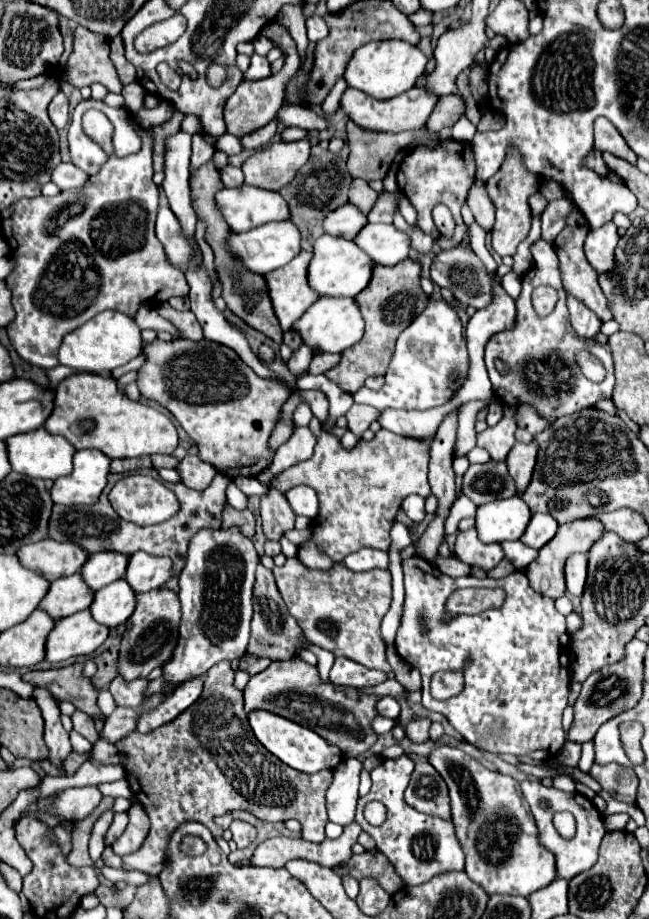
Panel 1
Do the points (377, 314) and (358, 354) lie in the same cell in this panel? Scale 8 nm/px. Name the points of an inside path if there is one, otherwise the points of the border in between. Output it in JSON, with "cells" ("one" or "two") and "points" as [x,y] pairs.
{"cells":"one","points":[[372,336]]}

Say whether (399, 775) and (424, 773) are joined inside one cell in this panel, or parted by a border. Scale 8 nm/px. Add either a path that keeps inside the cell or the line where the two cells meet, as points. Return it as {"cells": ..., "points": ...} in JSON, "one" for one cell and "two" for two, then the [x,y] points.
{"cells":"two","points":[[414,764],[411,782],[404,794],[405,801],[413,809],[421,813],[444,820],[451,820]]}

